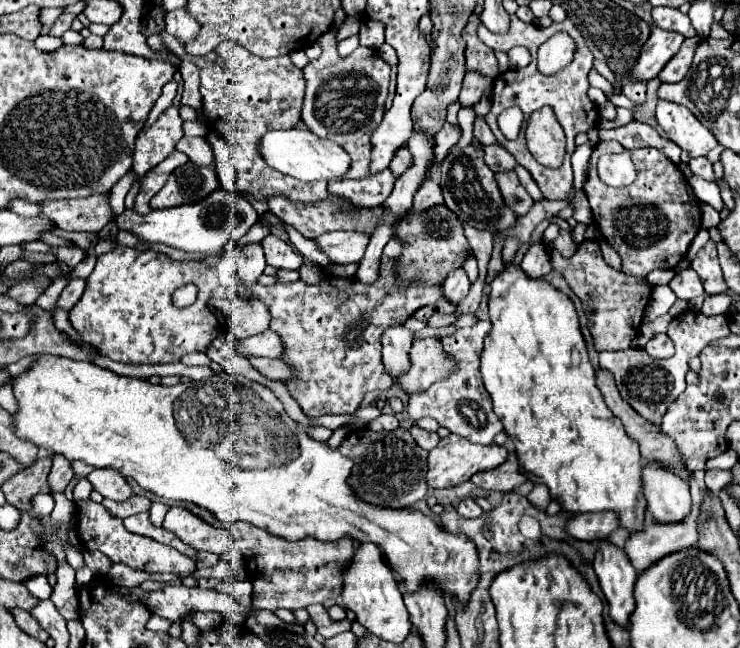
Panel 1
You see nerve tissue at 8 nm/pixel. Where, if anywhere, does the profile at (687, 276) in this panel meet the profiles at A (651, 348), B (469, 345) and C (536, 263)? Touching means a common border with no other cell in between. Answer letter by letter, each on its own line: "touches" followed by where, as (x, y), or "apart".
A: apart
B: apart
C: apart

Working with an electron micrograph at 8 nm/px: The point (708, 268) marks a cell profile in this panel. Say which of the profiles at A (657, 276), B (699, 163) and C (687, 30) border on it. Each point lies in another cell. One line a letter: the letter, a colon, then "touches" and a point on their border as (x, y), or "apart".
A: apart
B: apart
C: apart

